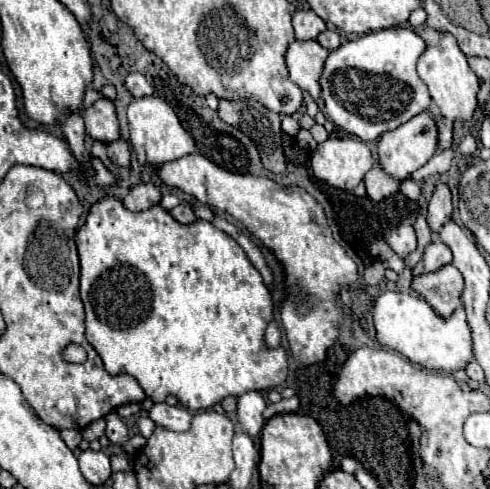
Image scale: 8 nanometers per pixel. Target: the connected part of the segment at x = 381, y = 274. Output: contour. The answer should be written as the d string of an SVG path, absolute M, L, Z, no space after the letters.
M375 261L376 263L372 263L367 266L361 279L364 279L364 283L367 286L375 286L377 285L381 279L385 278L385 270L386 268L380 261Z

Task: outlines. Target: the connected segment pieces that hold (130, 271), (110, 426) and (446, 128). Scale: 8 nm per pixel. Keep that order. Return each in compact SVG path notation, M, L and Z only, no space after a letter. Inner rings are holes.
M107 194L105 198L101 198L99 202L95 202L91 206L85 226L77 230L75 242L77 242L79 260L81 260L81 300L85 304L85 314L87 314L85 336L89 340L89 344L103 358L105 370L109 374L131 374L137 378L137 382L145 390L147 398L151 398L153 402L163 402L167 394L173 394L189 410L205 410L205 408L219 404L225 396L243 396L245 392L251 392L251 390L265 392L265 390L277 388L285 382L287 366L289 366L285 350L283 348L269 350L269 348L265 348L265 342L263 342L265 328L273 320L271 294L269 294L267 286L263 284L259 272L249 262L243 248L229 234L225 234L223 230L217 230L211 222L195 220L191 224L181 224L163 206L153 206L145 212L131 212L123 206L123 202L119 198Z
M111 412L111 414L105 416L105 418L107 418L107 430L105 430L105 434L109 436L109 440L111 440L113 444L123 446L125 440L131 436L129 430L127 430L127 426L121 422L121 418L119 418L115 412Z
M437 116L437 130L439 130L439 144L437 144L437 148L439 150L451 148L451 144L453 144L453 128L447 122L443 122L443 118L439 118L439 116Z

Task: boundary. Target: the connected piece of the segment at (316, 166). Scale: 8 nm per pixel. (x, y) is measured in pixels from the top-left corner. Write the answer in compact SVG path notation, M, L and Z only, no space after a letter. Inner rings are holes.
M327 138L311 158L313 174L341 190L353 190L371 166L373 154L359 138Z

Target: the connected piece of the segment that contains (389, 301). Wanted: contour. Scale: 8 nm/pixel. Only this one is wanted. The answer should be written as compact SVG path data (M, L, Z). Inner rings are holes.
M383 292L375 302L375 328L381 346L401 352L411 362L437 372L465 370L473 358L471 328L465 320L465 310L459 306L451 318L439 318L435 310L419 296L401 292Z

